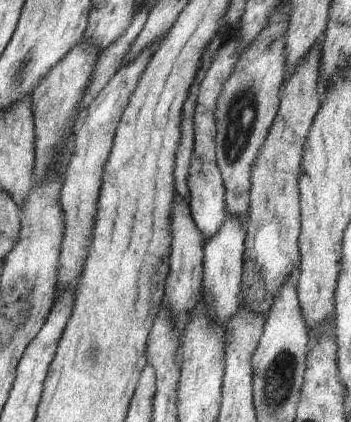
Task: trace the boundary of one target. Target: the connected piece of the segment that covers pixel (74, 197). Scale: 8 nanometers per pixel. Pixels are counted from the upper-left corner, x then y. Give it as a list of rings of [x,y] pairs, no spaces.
[[[162,40],[154,47],[143,51],[132,64],[120,67],[119,72],[112,77],[108,86],[87,108],[81,122],[75,128],[72,156],[60,197],[66,228],[57,272],[57,292],[58,288],[70,289],[71,285],[83,273],[86,258],[89,256],[89,248],[93,241],[93,228],[99,211],[99,196],[103,185],[105,166],[115,143],[117,128],[130,97],[134,94],[152,55],[161,42]]]

